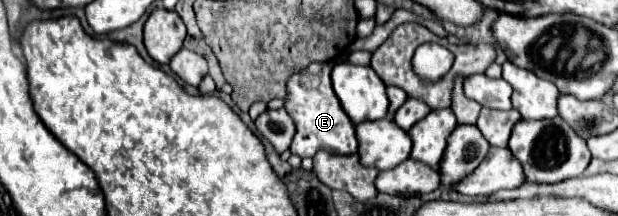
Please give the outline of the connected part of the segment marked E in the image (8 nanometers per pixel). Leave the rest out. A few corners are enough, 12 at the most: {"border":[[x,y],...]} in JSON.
{"border":[[330,62],[288,80],[290,152],[356,154]]}

